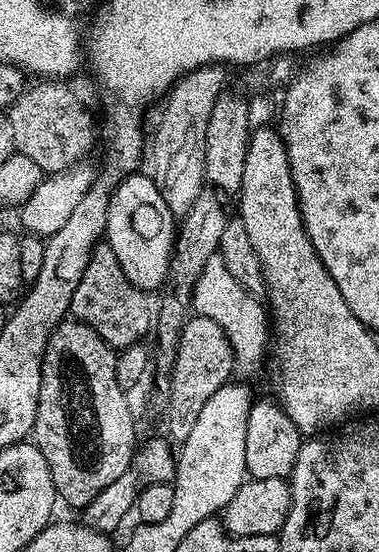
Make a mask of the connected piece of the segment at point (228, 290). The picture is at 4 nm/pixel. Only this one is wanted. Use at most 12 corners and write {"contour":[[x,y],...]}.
{"contour":[[219,254],[196,281],[192,306],[226,332],[237,373],[250,374],[270,340],[265,305]]}

